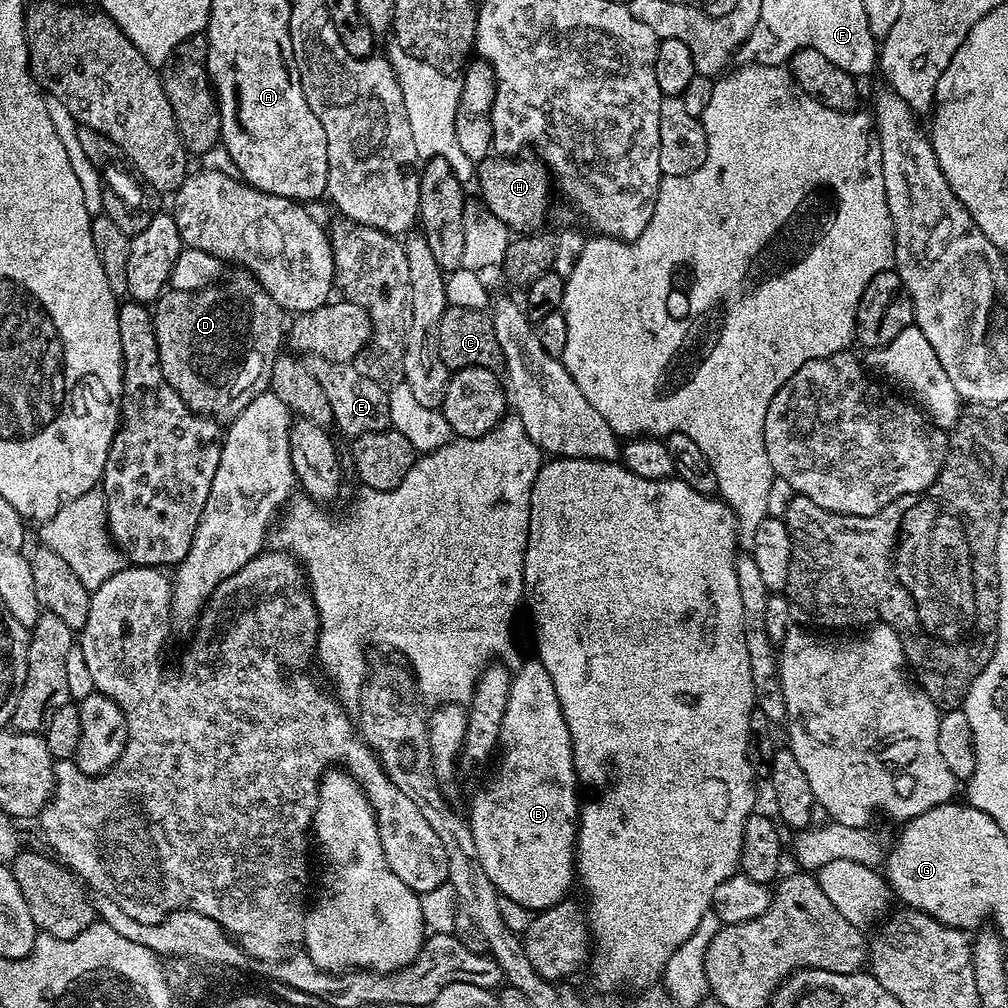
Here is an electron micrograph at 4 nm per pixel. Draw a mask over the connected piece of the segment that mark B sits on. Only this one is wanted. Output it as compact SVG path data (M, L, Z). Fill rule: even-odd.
M531 658L520 669L515 669L510 694L506 702L506 710L502 716L502 726L500 727L500 742L498 745L499 755L504 755L500 760L500 769L492 776L492 781L485 788L480 788L476 792L476 797L472 800L472 809L466 813L468 829L472 831L474 838L474 850L476 851L476 861L480 863L484 877L496 888L501 897L513 899L514 902L533 913L543 912L545 908L552 908L559 904L561 900L569 895L568 892L574 888L576 880L576 827L580 824L580 806L582 803L581 793L578 791L578 781L576 779L576 767L572 757L572 739L570 730L566 726L566 718L562 714L562 706L558 702L558 694L554 690L554 678L550 678L550 673L546 671L546 666L538 658Z

